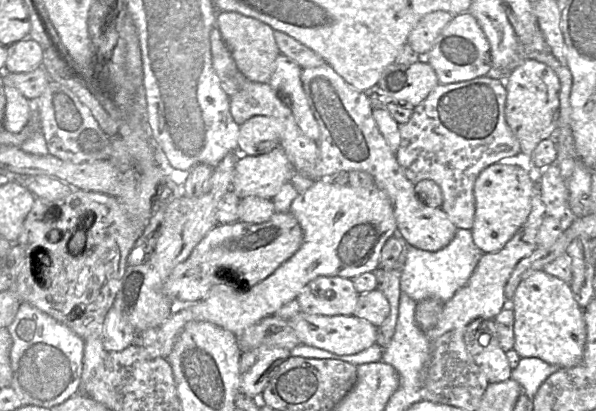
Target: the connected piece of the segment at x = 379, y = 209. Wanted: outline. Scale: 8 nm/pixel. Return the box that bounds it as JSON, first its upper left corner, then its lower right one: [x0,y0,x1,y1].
[135,179,397,358]

